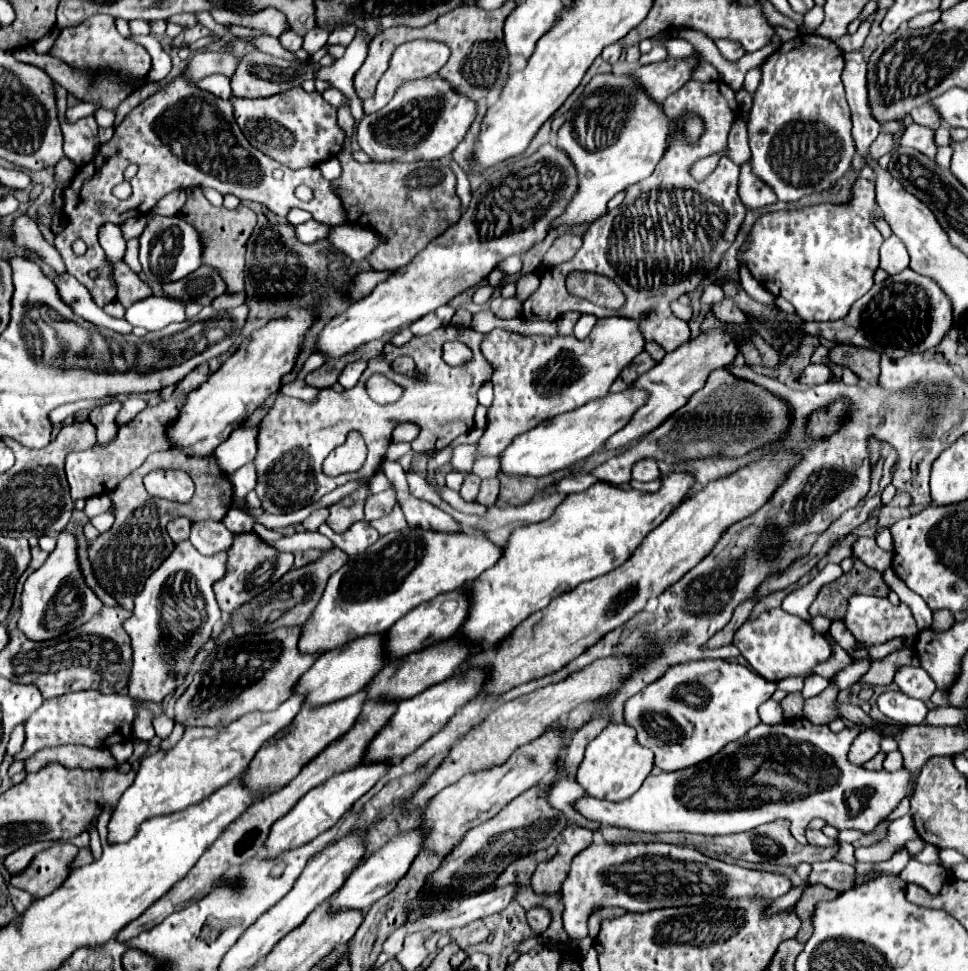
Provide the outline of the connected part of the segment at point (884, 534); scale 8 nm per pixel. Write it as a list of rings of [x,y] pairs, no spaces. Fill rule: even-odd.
[[[889,528],[879,529],[876,534],[876,542],[882,550],[888,550],[892,552],[893,549],[893,539]]]

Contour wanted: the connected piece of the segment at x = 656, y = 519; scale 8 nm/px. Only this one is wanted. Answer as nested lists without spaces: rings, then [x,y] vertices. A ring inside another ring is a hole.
[[[672,472],[672,474],[660,474],[662,486],[658,492],[640,492],[640,490],[622,490],[608,486],[606,482],[596,482],[592,488],[576,494],[568,494],[560,508],[554,512],[552,518],[530,524],[526,528],[516,528],[504,548],[504,556],[496,562],[494,568],[486,570],[480,578],[468,582],[470,588],[470,602],[472,610],[460,632],[464,636],[470,636],[474,640],[484,640],[490,646],[504,640],[522,620],[526,620],[530,614],[546,608],[556,596],[570,592],[578,584],[604,576],[624,564],[628,556],[640,546],[644,536],[652,532],[656,526],[664,522],[664,518],[670,516],[670,512],[680,506],[690,488],[694,486],[694,476],[686,472]]]

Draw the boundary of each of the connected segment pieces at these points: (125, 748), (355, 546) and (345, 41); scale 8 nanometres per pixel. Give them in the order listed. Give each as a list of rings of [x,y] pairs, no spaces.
[[[124,742],[124,744],[114,744],[112,748],[108,748],[110,754],[118,760],[118,764],[126,762],[132,756],[132,742]]]
[[[362,520],[362,522],[356,522],[354,526],[350,526],[346,532],[338,534],[334,532],[328,524],[322,524],[320,534],[328,536],[336,548],[344,550],[348,556],[354,556],[354,554],[362,554],[368,546],[372,546],[376,540],[378,540],[378,532],[370,526],[370,522]]]
[[[346,24],[341,29],[342,31],[336,31],[330,34],[328,44],[341,44],[346,47],[350,44],[355,36],[356,27],[353,24]]]

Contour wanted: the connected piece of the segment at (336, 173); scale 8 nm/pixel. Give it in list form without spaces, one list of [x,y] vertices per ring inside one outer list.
[[[330,158],[330,160],[322,162],[318,168],[322,170],[322,174],[324,174],[326,180],[336,180],[336,178],[340,178],[340,174],[342,174],[342,168],[340,168],[338,158]]]

